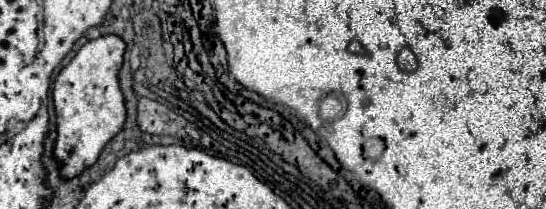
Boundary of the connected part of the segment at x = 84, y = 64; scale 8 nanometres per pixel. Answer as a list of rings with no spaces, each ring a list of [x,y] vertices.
[[[99,36],[89,40],[53,82],[53,104],[57,114],[55,158],[61,162],[61,176],[73,178],[91,166],[103,146],[123,128],[127,110],[119,88],[125,42],[119,36]]]

